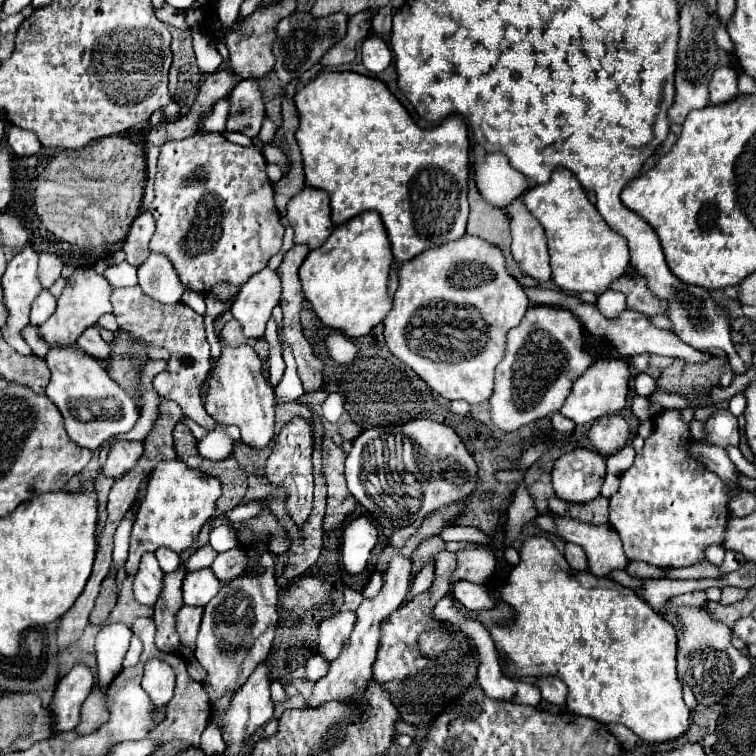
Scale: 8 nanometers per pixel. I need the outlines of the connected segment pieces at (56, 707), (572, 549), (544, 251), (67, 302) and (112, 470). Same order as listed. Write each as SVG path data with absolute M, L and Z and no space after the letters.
M78 663L66 673L54 691L52 699L52 727L54 731L70 731L80 723L80 707L88 697L94 685L94 673L84 665Z
M566 543L566 561L570 563L572 569L578 569L578 571L584 571L588 569L588 563L586 563L586 555L584 555L584 549L580 545L574 545L574 543Z
M516 199L508 207L510 227L512 227L512 255L522 273L544 283L550 279L550 259L546 237L542 225L536 223L528 209L522 205L522 199Z
M78 267L74 269L74 273L68 277L68 283L62 291L62 295L58 297L58 307L54 311L54 315L44 323L40 325L40 337L50 345L50 347L72 347L78 337L84 333L84 329L96 325L96 319L106 315L106 313L112 313L112 303L110 303L110 283L98 275L92 267Z
M114 441L108 451L108 461L102 467L102 473L110 479L120 479L132 467L136 467L136 461L142 457L144 447L140 441Z

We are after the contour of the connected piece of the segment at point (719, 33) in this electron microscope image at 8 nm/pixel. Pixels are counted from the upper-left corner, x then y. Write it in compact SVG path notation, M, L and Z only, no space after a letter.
M720 25L715 33L715 41L719 48L732 53L734 50L733 43L726 31L725 25Z

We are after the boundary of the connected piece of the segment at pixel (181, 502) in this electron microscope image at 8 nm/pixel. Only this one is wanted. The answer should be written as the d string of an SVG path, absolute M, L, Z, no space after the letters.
M162 461L154 469L156 473L148 479L146 497L138 507L136 523L130 537L130 553L126 561L126 573L136 575L140 557L144 553L154 553L158 547L170 547L172 551L188 551L198 537L202 525L214 517L216 501L222 493L220 481L208 477L196 469L190 469L182 461Z

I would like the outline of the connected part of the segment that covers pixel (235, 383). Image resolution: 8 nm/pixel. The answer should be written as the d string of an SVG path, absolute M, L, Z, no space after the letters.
M224 345L222 357L214 365L214 369L210 371L206 383L208 383L206 411L208 411L208 415L212 415L214 421L218 421L218 425L238 427L240 429L240 441L248 447L266 447L272 441L272 437L274 437L274 405L276 405L274 389L262 377L262 361L258 359L258 355L254 353L254 349L250 345L240 345L240 347Z

